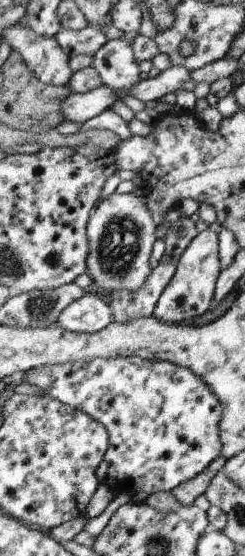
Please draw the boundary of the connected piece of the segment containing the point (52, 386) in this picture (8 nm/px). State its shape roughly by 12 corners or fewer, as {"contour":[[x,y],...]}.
{"contour":[[136,356],[27,382],[100,420],[99,478],[171,492],[222,455],[219,396]]}

